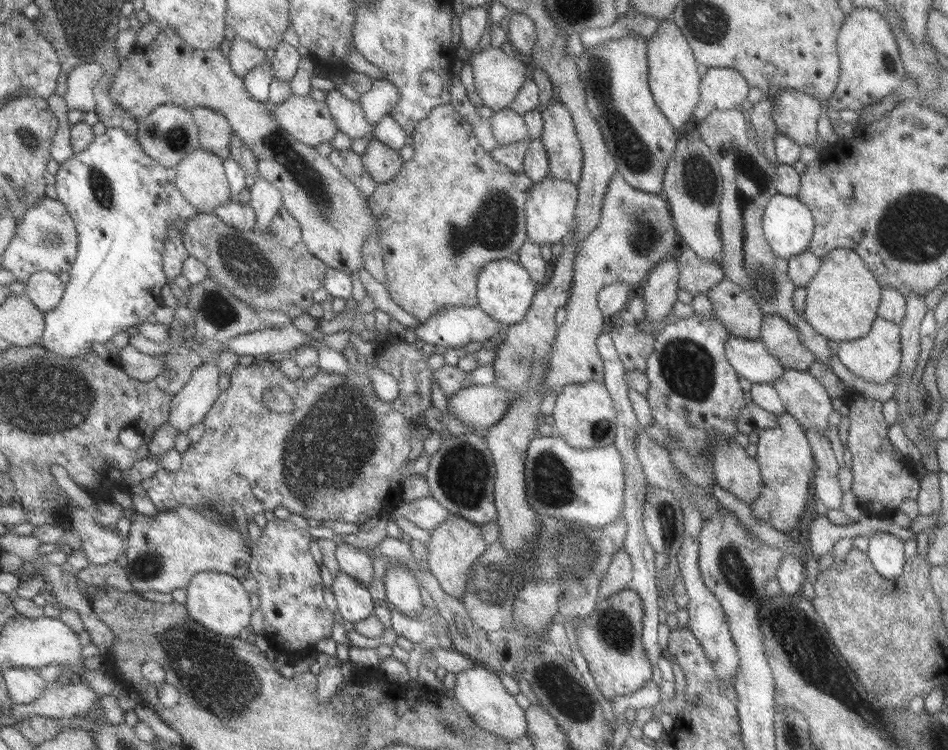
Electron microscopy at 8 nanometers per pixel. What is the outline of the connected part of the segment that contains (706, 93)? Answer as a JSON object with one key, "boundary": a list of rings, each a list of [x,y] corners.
{"boundary":[[[706,68],[701,71],[699,100],[693,108],[694,121],[703,120],[709,112],[740,109],[748,93],[745,78],[731,68]]]}

